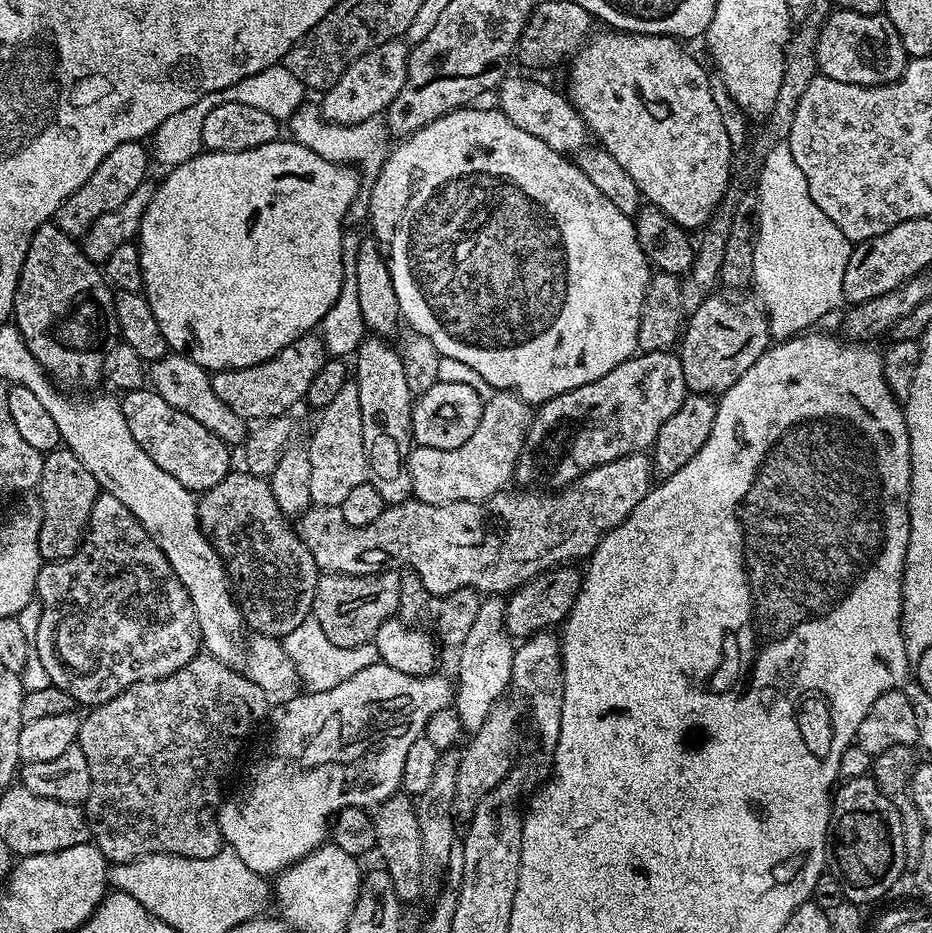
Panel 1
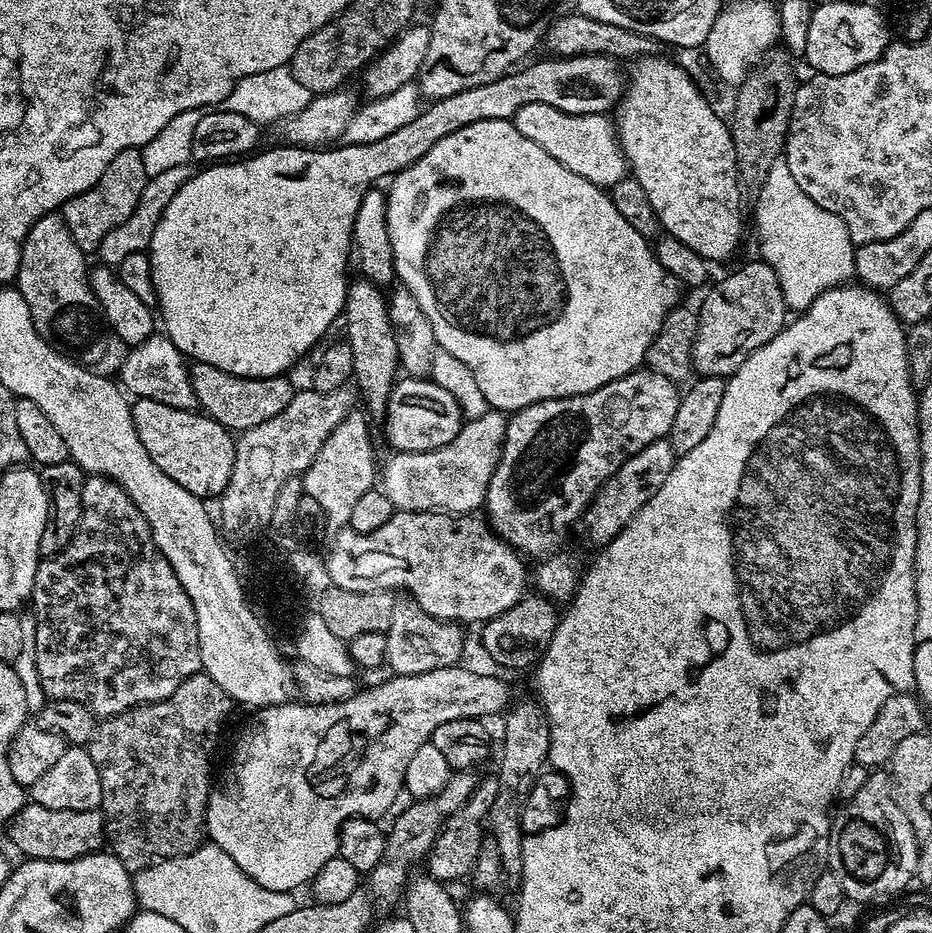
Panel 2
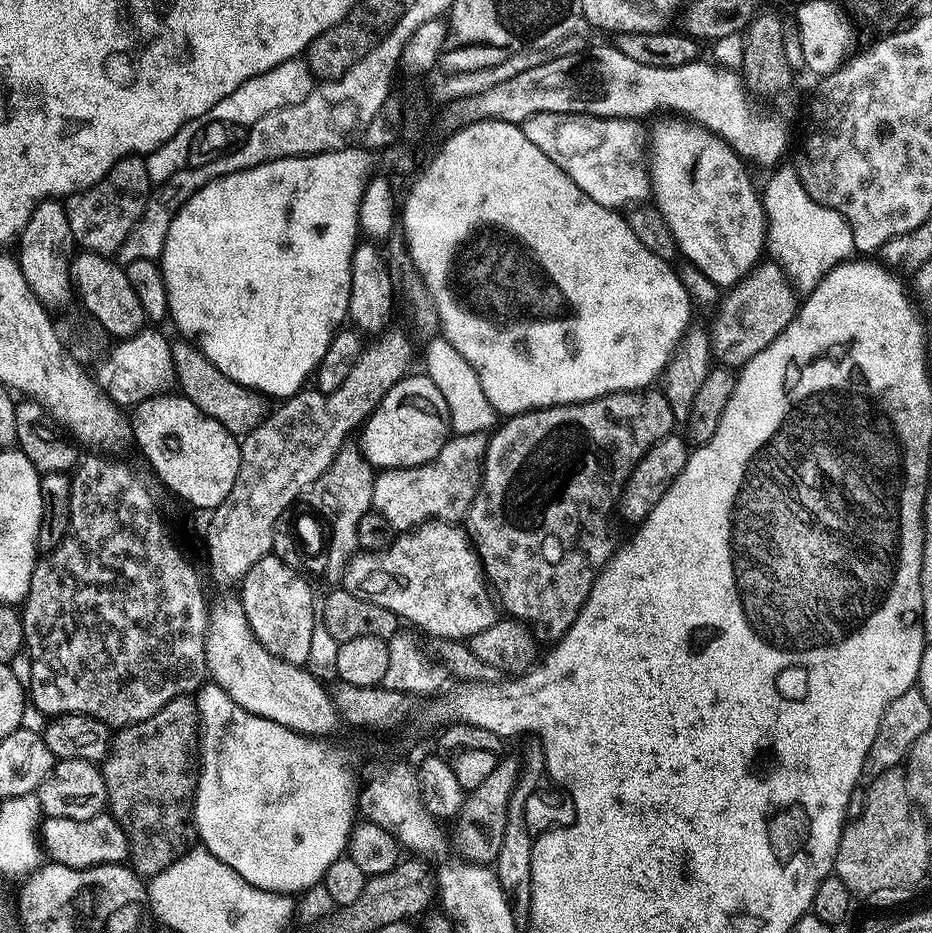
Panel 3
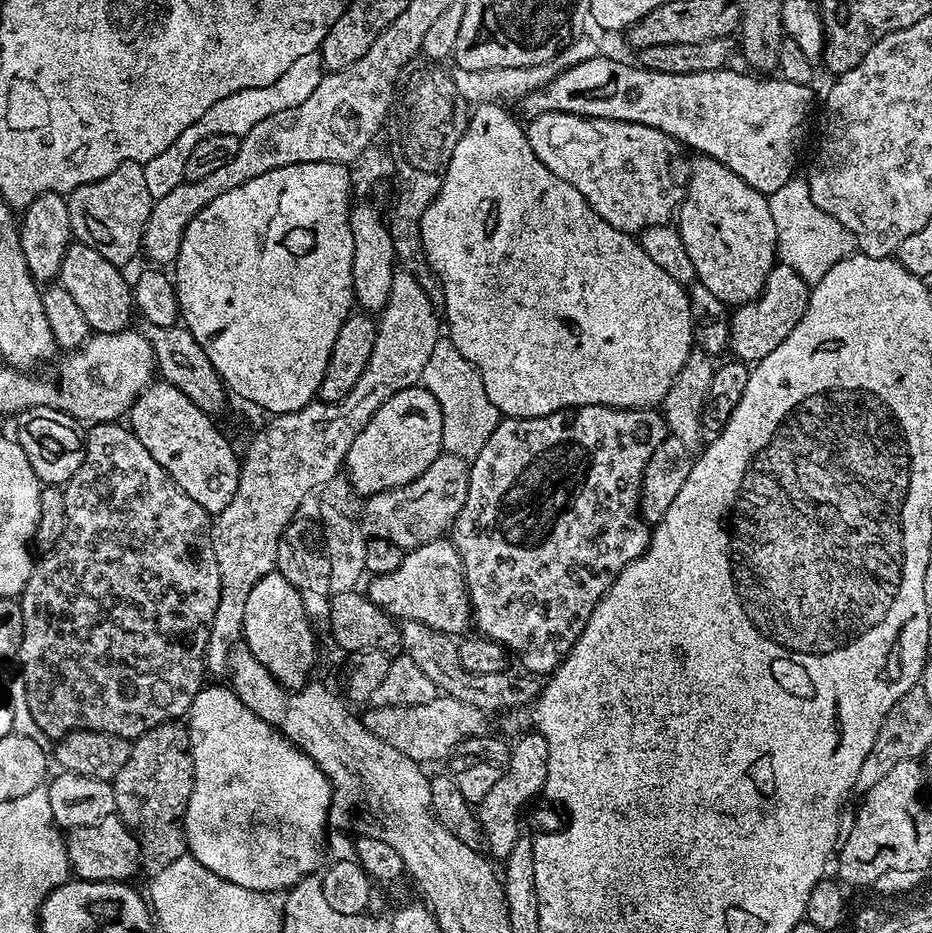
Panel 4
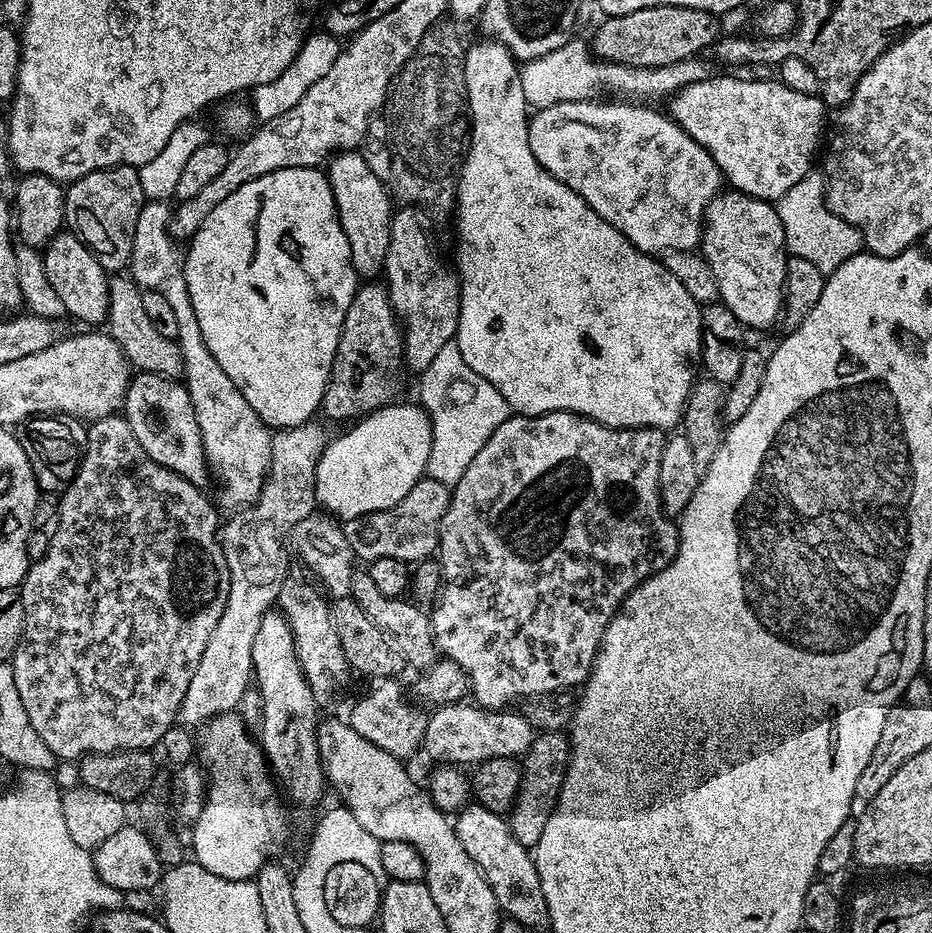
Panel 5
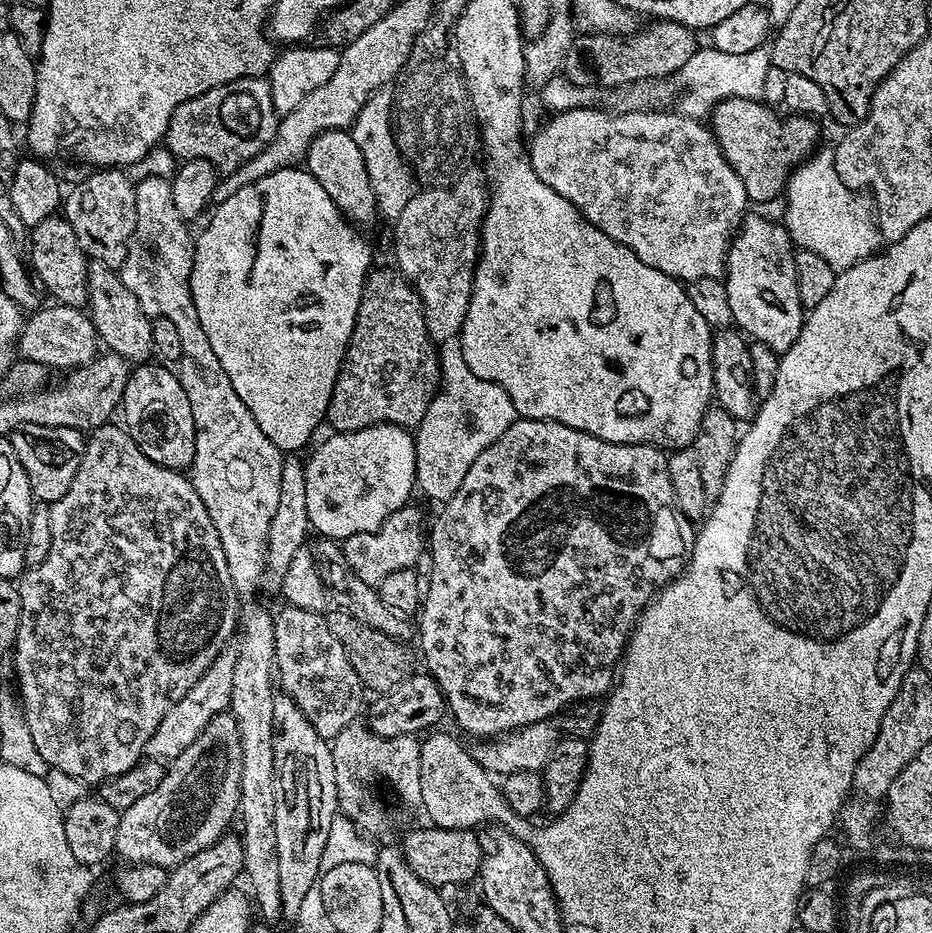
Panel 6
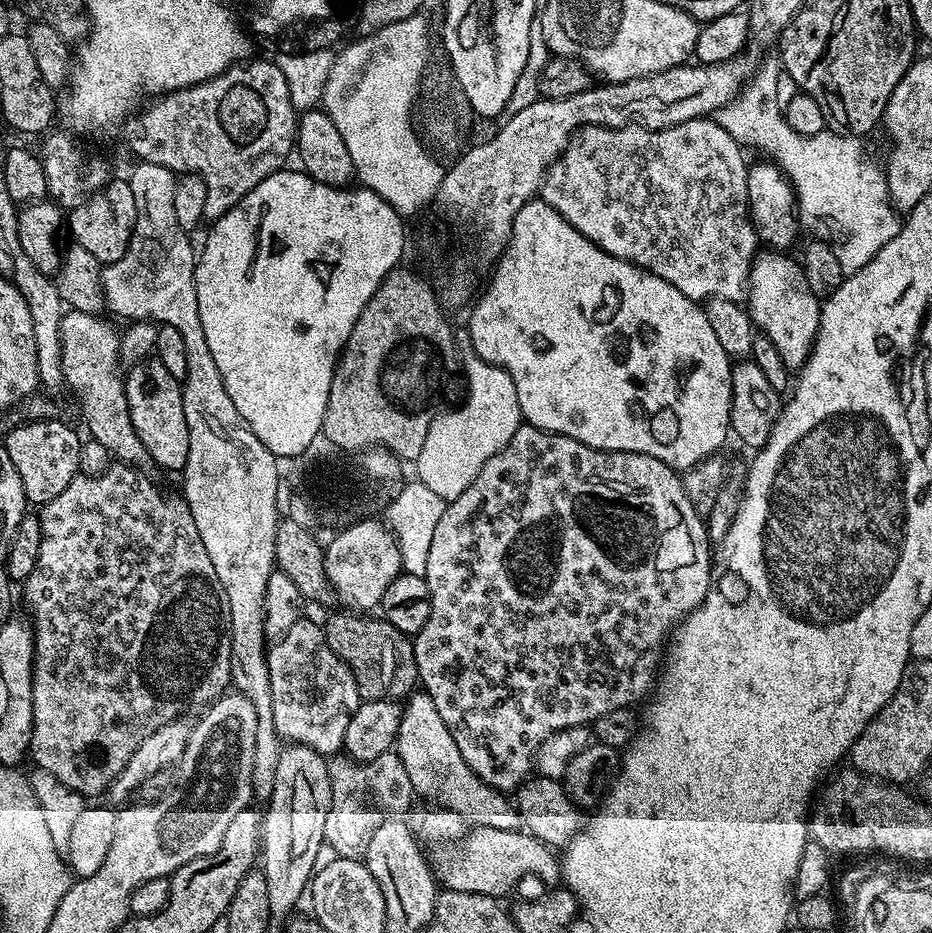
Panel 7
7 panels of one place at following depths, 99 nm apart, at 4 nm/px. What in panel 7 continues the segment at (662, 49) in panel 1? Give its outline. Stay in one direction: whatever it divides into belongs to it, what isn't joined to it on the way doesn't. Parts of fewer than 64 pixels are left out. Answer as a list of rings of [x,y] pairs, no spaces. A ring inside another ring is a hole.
[[[764,250],[752,261],[752,273],[748,275],[748,290],[746,293],[746,307],[749,316],[752,317],[753,325],[765,336],[778,346],[778,354],[782,354],[782,362],[790,370],[803,368],[812,353],[812,347],[818,334],[820,325],[820,310],[822,307],[821,297],[810,290],[810,282],[806,282],[806,274],[799,263],[796,264],[780,250]]]

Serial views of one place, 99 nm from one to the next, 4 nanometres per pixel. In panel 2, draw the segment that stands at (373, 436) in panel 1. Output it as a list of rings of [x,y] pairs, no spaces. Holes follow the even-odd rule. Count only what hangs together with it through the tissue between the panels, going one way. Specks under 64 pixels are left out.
[[[356,278],[348,285],[348,297],[342,313],[343,323],[348,323],[346,343],[354,354],[354,382],[358,387],[358,396],[373,421],[385,419],[388,411],[388,399],[398,379],[400,359],[398,342],[394,342],[394,330],[388,313],[388,302],[381,285],[371,280]]]

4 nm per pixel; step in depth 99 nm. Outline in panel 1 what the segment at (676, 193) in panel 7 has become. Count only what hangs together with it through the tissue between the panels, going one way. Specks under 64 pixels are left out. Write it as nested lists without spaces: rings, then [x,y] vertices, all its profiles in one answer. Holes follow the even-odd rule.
[[[511,76],[499,85],[498,107],[506,114],[506,118],[510,118],[510,122],[514,122],[514,126],[518,126],[518,130],[526,130],[526,134],[534,134],[534,138],[542,138],[542,142],[546,142],[546,146],[556,152],[575,154],[585,147],[587,140],[584,139],[589,139],[590,136],[588,127],[563,91],[555,92],[554,89],[547,88],[536,80],[527,80],[524,76]]]

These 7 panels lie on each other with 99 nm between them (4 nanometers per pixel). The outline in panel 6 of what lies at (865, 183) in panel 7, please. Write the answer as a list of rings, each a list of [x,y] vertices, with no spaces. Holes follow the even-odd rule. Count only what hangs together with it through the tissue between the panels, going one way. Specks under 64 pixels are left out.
[[[711,46],[697,47],[695,54],[676,72],[674,83],[680,87],[680,101],[674,104],[681,116],[691,116],[703,121],[721,100],[731,96],[760,100],[763,94],[763,78],[770,65],[770,52],[761,46],[750,54],[722,54]],[[817,150],[792,173],[786,189],[788,205],[784,208],[782,223],[797,249],[805,248],[820,255],[830,270],[839,274],[877,255],[882,237],[871,199],[865,193],[852,191],[842,182],[832,155],[831,151]]]

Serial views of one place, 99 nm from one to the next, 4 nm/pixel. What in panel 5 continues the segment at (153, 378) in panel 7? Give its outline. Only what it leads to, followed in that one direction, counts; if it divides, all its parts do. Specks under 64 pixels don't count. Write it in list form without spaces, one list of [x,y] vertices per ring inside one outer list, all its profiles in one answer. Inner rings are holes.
[[[137,371],[129,379],[122,415],[130,430],[134,430],[134,438],[138,438],[142,450],[146,450],[154,462],[166,466],[174,474],[197,486],[204,486],[210,480],[198,418],[194,418],[190,394],[179,379]]]

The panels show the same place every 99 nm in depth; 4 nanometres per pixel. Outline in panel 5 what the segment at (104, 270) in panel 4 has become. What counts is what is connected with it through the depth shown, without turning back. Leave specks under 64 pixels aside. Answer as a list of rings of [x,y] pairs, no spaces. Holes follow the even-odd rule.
[[[62,230],[43,249],[44,273],[54,286],[54,294],[62,302],[64,312],[81,320],[84,326],[100,326],[108,319],[109,273],[98,262],[96,255],[67,230]]]

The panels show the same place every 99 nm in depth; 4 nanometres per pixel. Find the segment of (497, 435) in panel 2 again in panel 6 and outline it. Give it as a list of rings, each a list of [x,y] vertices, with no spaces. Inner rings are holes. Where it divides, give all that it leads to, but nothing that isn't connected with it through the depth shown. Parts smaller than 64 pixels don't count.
[[[405,506],[396,511],[377,532],[354,534],[343,541],[344,557],[349,566],[362,578],[362,582],[378,586],[386,574],[394,574],[394,570],[413,567],[416,559],[426,552],[426,524],[424,516],[413,506]]]

